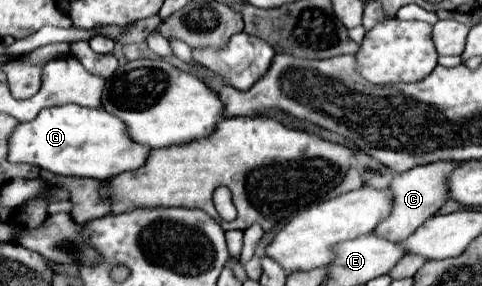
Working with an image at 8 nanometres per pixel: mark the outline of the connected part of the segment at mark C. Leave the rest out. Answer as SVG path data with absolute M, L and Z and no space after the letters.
M437 161L429 165L421 165L415 169L409 169L401 175L395 175L389 183L389 191L393 195L393 209L387 219L383 219L375 227L375 235L387 239L387 241L401 241L409 237L423 221L427 221L431 215L439 211L439 207L447 199L447 187L445 187L445 175L457 165L457 161Z

